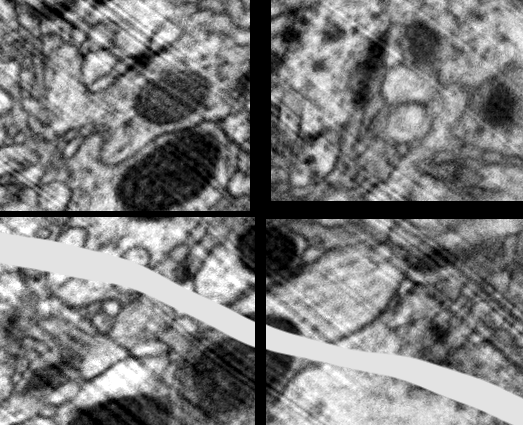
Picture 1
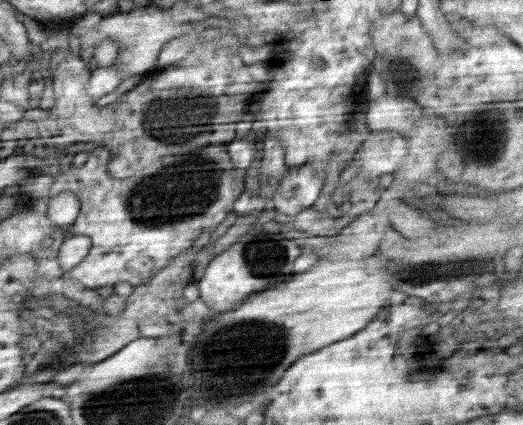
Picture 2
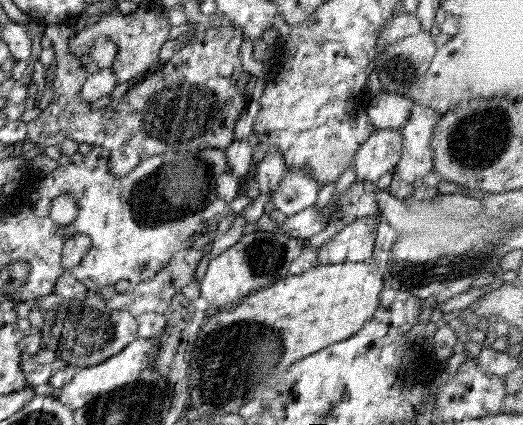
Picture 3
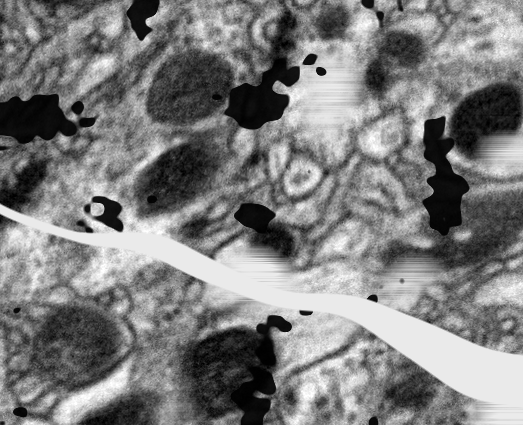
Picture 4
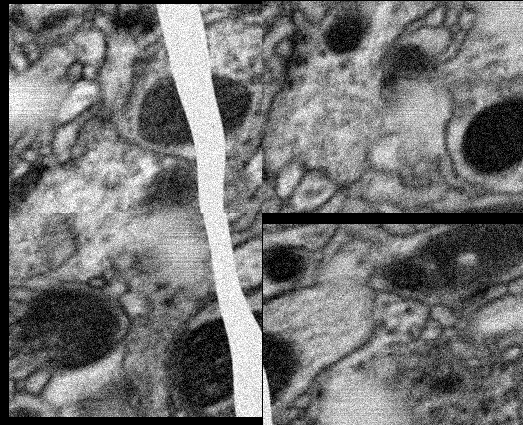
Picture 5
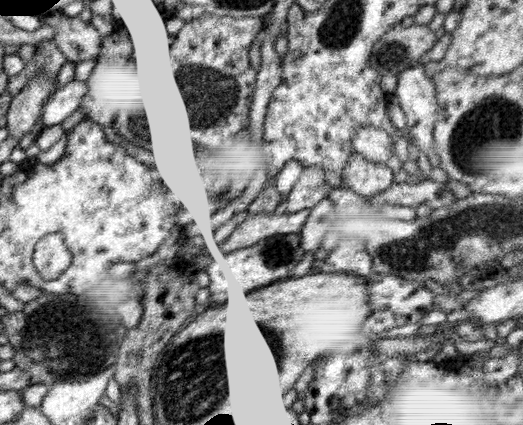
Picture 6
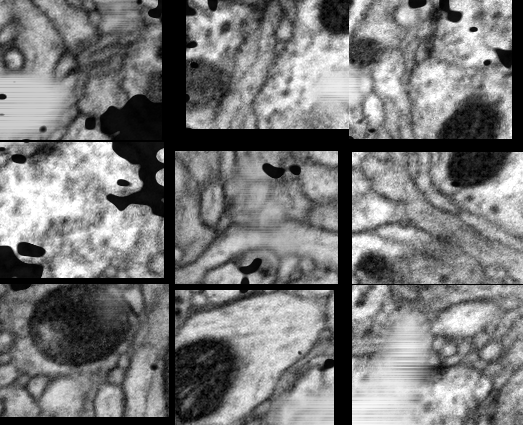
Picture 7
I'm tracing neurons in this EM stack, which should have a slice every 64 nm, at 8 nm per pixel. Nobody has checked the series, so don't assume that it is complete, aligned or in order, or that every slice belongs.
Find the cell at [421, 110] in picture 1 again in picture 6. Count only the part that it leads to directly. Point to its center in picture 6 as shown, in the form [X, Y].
[374, 145]

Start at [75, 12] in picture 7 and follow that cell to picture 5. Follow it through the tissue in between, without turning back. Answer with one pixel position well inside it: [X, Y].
[89, 45]

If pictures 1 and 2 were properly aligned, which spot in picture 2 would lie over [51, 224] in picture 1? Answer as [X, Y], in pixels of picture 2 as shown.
[55, 231]

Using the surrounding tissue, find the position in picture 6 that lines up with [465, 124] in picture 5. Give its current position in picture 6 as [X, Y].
[450, 125]

